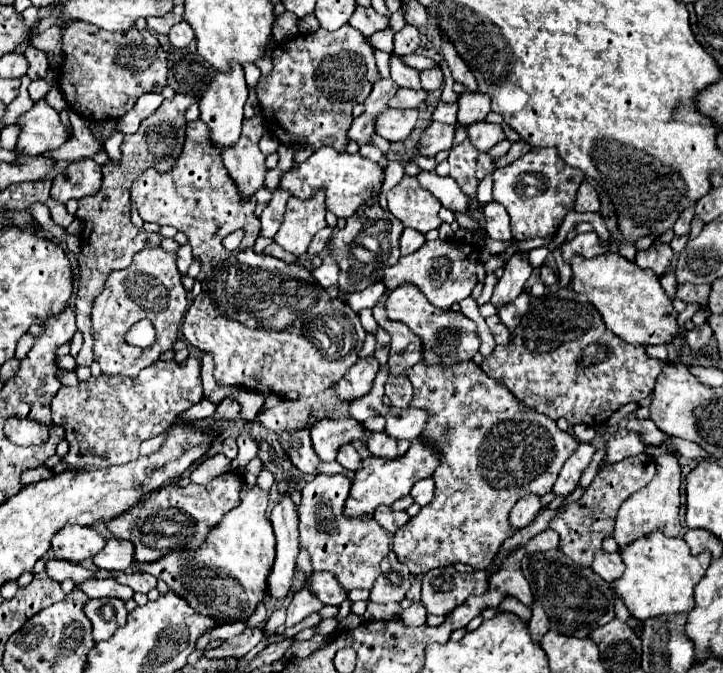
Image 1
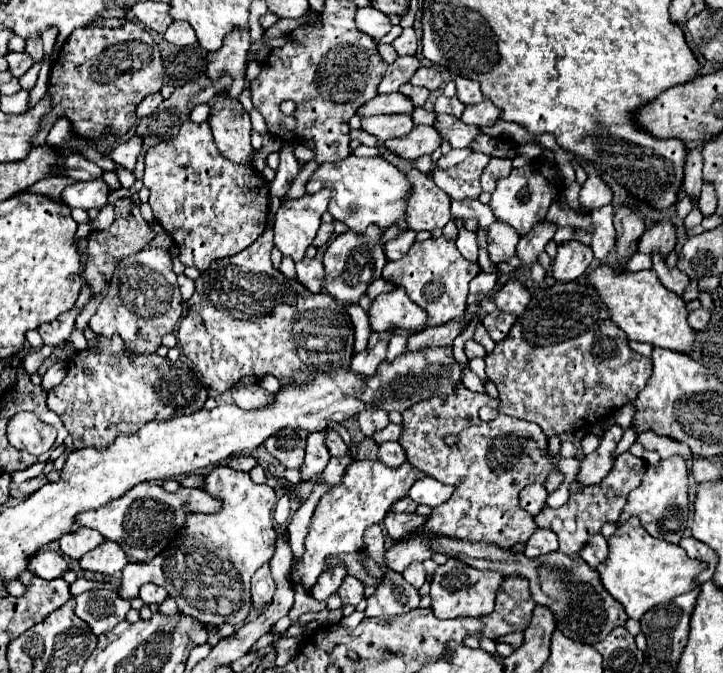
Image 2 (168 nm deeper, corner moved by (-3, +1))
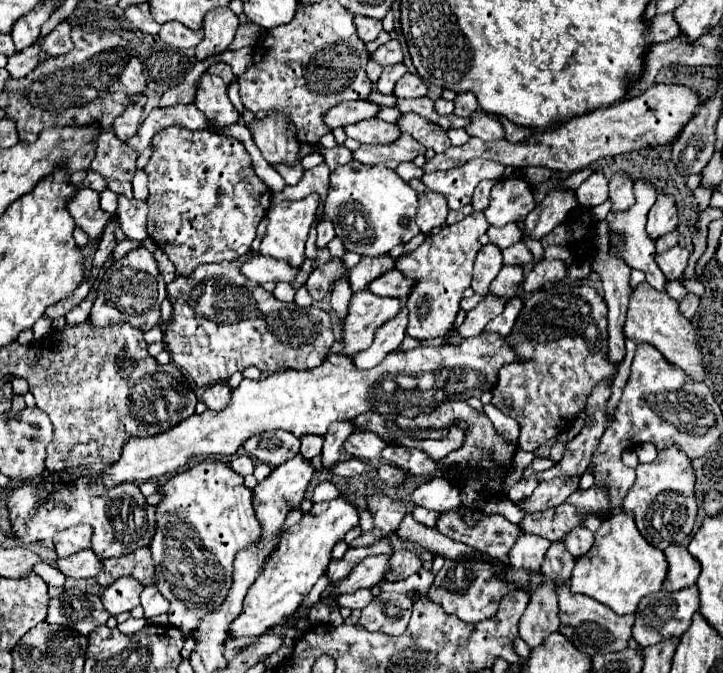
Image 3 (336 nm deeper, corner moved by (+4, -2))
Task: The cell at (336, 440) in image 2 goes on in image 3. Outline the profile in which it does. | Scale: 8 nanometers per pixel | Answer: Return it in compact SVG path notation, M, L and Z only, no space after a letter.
M305 435L305 437L301 437L301 455L307 459L313 459L313 457L321 455L321 445L323 445L323 437Z

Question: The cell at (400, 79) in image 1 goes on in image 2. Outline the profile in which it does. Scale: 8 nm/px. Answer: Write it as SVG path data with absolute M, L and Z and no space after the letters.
M404 84L398 92L400 92L400 94L406 94L406 96L412 100L414 106L422 106L422 104L428 100L428 90L416 88L416 86L412 88L412 84Z

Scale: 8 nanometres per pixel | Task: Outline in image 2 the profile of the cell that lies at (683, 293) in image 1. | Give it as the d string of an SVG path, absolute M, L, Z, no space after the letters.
M658 252L652 254L652 268L654 268L654 272L658 274L660 282L662 282L668 290L672 290L672 292L678 294L678 296L684 294L690 278L688 278L684 272L676 270L676 268L668 268L666 262L664 262L664 258L662 258Z

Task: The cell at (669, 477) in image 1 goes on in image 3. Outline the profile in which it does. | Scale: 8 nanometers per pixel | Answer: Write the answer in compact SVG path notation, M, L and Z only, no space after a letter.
M673 445L665 451L659 451L653 463L637 465L635 471L637 479L623 501L623 511L635 515L637 529L653 547L665 549L669 545L683 543L693 533L697 517L697 503L693 493L695 475L687 455L679 451L677 445Z

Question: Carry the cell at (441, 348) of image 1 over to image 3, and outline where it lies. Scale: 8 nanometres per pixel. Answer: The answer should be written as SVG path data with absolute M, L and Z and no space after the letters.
M369 289L353 293L349 303L349 315L343 321L345 353L353 355L371 347L375 331L401 311L401 301L389 297L377 297Z

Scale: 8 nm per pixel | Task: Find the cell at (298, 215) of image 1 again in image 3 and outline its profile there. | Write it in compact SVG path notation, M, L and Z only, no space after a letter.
M317 193L301 199L301 201L285 201L285 203L279 203L275 207L269 209L267 217L269 217L269 225L267 225L267 235L265 239L261 241L261 255L265 257L273 257L273 259L283 259L287 261L289 265L293 267L299 267L303 263L303 257L305 257L305 241L307 241L307 235L309 235L309 227L315 219L315 211L319 207L319 197Z

